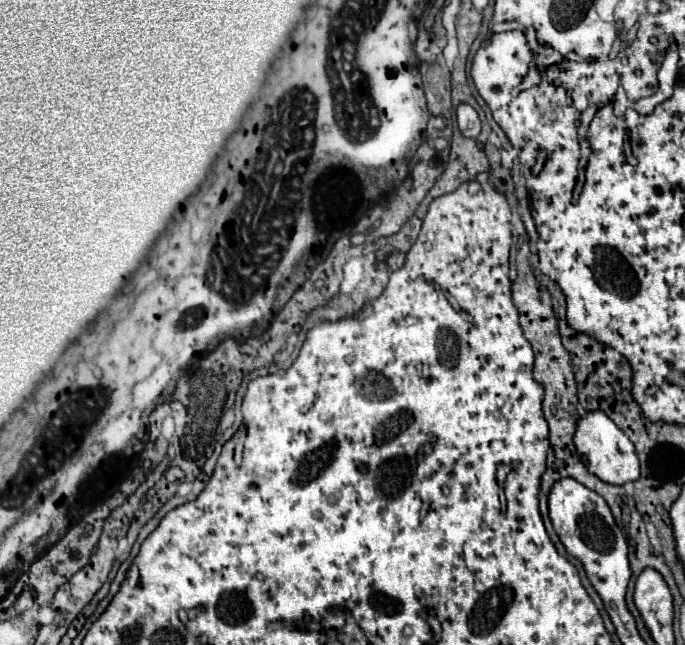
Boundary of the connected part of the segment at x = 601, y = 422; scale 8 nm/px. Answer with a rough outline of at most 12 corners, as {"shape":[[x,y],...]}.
{"shape":[[585,412],[573,442],[603,482],[639,478],[631,440],[605,412]]}

